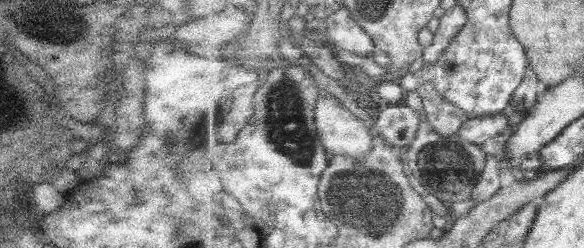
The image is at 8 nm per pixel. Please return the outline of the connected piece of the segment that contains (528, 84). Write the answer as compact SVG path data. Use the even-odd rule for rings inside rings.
M530 66L523 84L519 86L517 93L515 93L514 100L505 109L513 127L517 128L525 118L531 115L531 110L537 106L541 94L545 94L545 92L547 92L545 84L541 82L541 78L533 70L533 66Z

